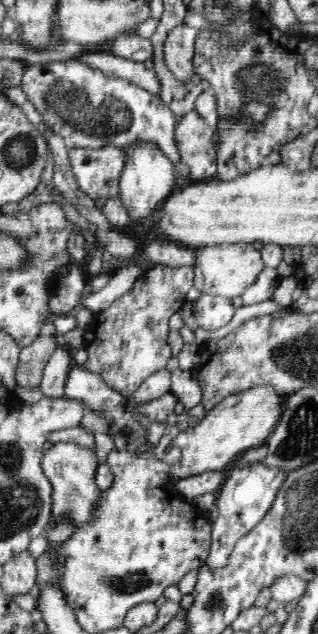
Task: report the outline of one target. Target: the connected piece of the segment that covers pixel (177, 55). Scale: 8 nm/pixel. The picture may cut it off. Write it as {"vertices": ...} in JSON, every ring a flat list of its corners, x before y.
{"vertices":[[186,24,177,25,168,33,165,41,165,64,173,76,188,83,193,75,193,57,198,31]]}

